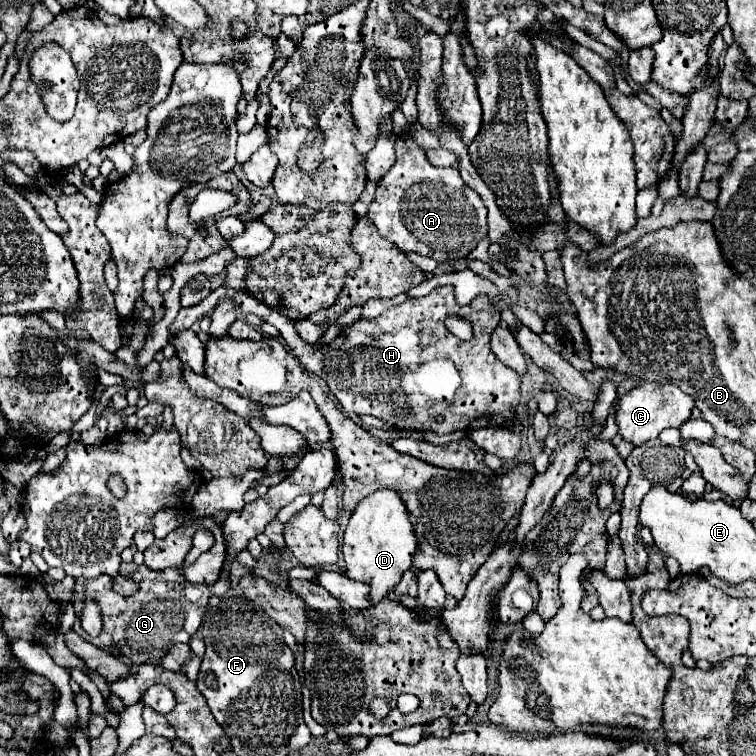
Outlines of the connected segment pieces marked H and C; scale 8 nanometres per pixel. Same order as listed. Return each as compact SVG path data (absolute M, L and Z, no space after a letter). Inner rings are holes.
M450 285L438 287L426 297L406 299L402 305L374 319L358 319L328 345L310 345L302 341L294 321L254 301L250 295L221 286L198 305L180 309L176 321L170 325L170 335L176 333L176 329L192 327L194 321L208 315L214 305L226 297L240 305L244 313L254 313L262 321L272 323L302 367L320 377L348 413L368 413L390 427L432 431L438 435L474 431L490 425L508 427L518 417L522 377L500 363L490 349L490 335L498 327L500 315L496 311L478 313L470 307L456 305ZM450 315L458 315L472 323L472 339L462 341L446 329L444 321Z
M642 383L632 391L618 397L616 407L616 425L620 427L620 435L624 441L632 445L640 445L648 439L656 439L668 427L680 427L694 407L694 399L684 395L678 385L656 385L656 383Z

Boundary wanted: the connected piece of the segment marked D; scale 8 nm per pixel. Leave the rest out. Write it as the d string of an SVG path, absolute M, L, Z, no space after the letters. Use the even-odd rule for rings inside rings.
M380 489L358 503L344 531L342 553L346 561L346 577L366 583L370 587L368 601L376 605L400 583L402 573L410 569L416 547L418 541L400 495L394 489Z

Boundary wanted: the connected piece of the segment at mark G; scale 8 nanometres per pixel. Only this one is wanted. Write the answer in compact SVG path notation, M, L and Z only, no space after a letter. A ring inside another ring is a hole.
M142 567L140 571L120 571L122 577L130 577L136 581L138 591L130 597L124 597L112 589L112 577L98 577L98 579L76 579L76 595L74 607L84 607L82 595L90 597L102 611L104 631L100 637L94 639L94 645L106 649L114 645L120 647L120 655L130 659L130 663L156 663L164 653L168 653L170 645L174 643L188 643L190 637L202 623L208 599L212 595L224 595L230 589L230 581L226 577L228 571L222 571L220 579L212 587L192 585L180 577L180 569L164 569L152 571Z

